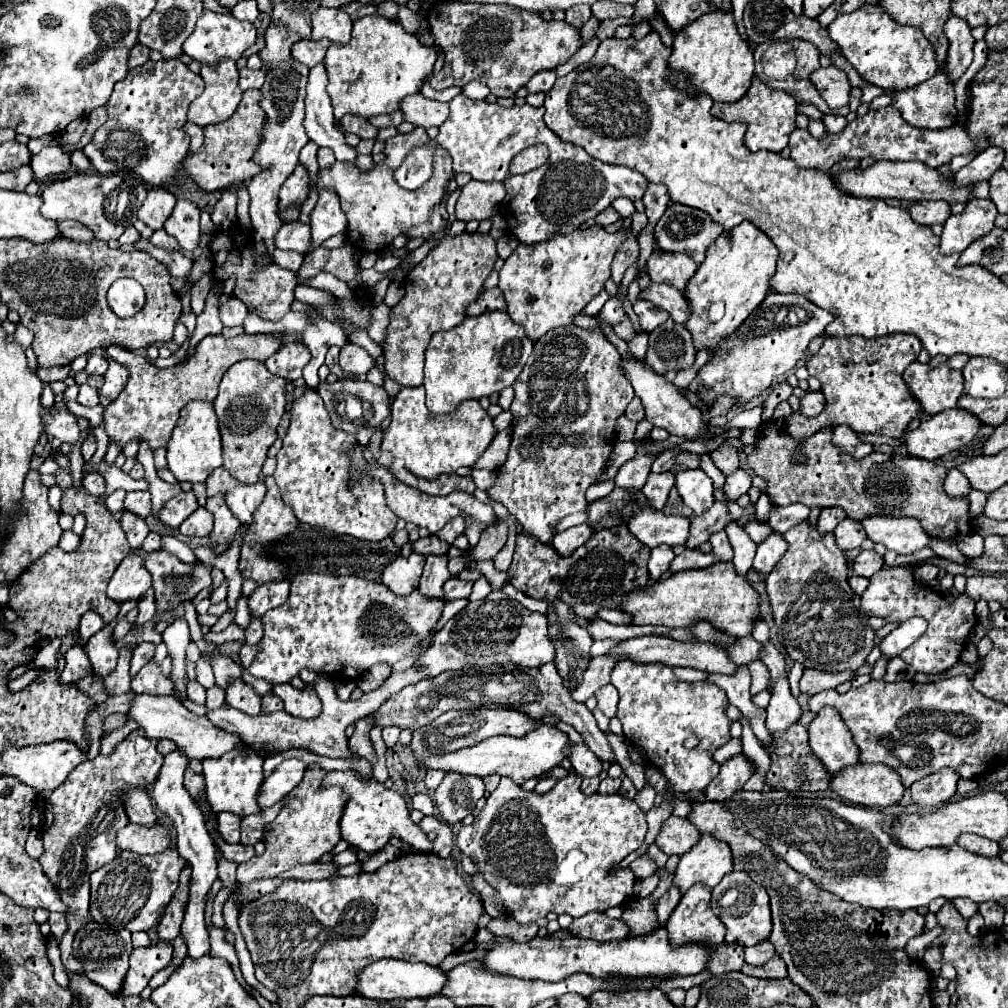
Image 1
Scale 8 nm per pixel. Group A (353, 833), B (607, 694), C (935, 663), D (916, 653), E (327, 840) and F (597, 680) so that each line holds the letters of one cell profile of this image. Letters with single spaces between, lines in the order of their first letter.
A
B
C D
E
F

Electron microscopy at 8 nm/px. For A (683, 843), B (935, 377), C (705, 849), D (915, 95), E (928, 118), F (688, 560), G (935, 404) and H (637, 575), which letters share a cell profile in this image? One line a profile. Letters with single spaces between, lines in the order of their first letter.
A
B G
C
D E
F
H

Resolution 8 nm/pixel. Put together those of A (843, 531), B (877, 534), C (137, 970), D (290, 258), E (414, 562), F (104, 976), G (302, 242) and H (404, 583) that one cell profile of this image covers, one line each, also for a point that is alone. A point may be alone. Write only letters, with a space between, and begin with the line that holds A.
A
B
C
D
E H
F
G

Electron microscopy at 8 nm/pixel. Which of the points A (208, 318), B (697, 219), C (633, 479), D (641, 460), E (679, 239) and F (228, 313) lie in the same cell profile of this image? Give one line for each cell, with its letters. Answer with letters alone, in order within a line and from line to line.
A
B E
C D
F

